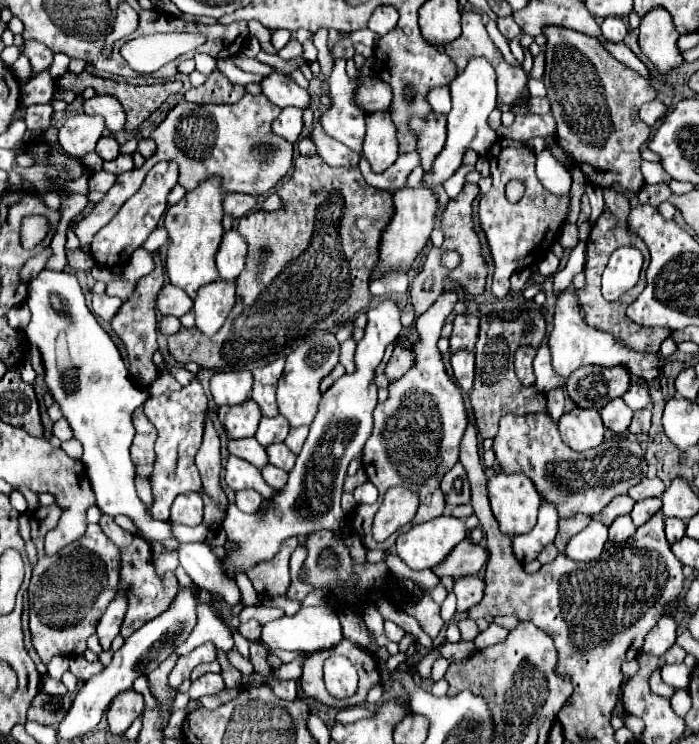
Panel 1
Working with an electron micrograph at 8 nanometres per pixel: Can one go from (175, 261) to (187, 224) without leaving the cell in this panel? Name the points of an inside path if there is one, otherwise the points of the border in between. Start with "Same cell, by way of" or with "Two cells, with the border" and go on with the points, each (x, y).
Same cell, by way of (187, 244)

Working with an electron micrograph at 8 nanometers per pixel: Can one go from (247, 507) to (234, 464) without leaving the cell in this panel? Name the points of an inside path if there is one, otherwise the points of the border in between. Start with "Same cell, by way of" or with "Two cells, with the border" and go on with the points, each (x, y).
Two cells, with the border (234, 493), (246, 489), (255, 489), (256, 491), (258, 491), (258, 493), (260, 493), (260, 495), (262, 495), (263, 499)

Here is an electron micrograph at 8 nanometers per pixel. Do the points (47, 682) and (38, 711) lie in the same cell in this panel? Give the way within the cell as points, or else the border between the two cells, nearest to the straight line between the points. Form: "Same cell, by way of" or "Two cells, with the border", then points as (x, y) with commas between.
Two cells, with the border (41, 688), (44, 689), (44, 691), (46, 691), (46, 693), (49, 693), (50, 695), (64, 696), (65, 694), (69, 694)

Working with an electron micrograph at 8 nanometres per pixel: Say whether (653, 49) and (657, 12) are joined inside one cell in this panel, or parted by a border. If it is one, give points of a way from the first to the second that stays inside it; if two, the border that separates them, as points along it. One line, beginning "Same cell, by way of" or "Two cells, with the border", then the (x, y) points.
Same cell, by way of (653, 31)

